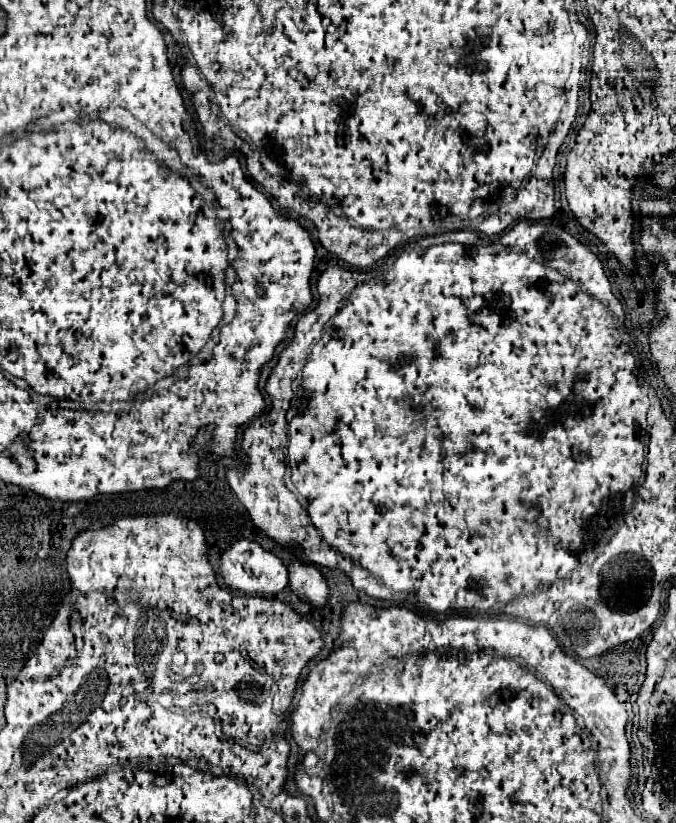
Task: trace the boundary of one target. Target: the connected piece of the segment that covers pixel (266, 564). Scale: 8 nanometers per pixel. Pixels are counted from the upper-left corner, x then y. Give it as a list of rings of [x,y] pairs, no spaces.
[[[237,540],[221,550],[219,560],[219,572],[225,580],[225,584],[231,590],[239,590],[243,594],[277,594],[287,586],[287,568],[283,560],[267,552],[257,542],[251,540]]]

